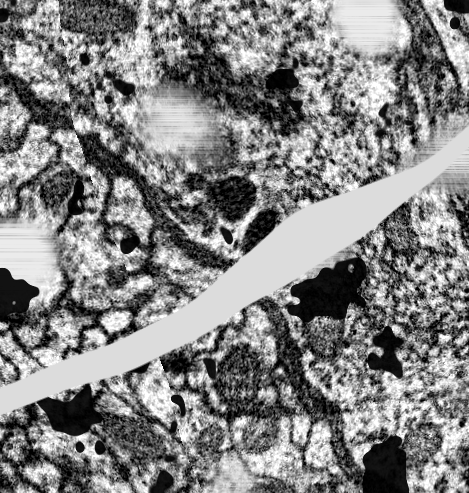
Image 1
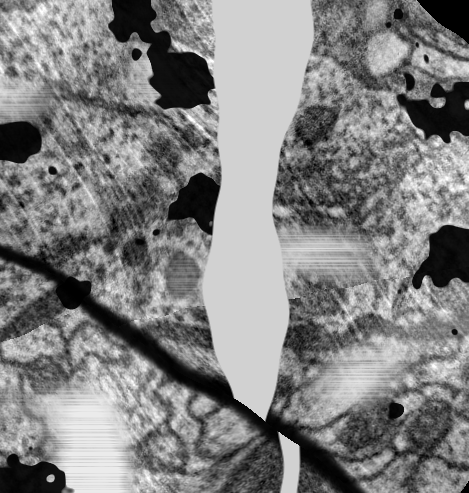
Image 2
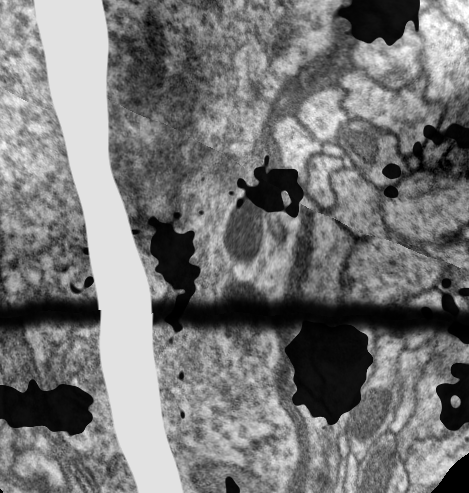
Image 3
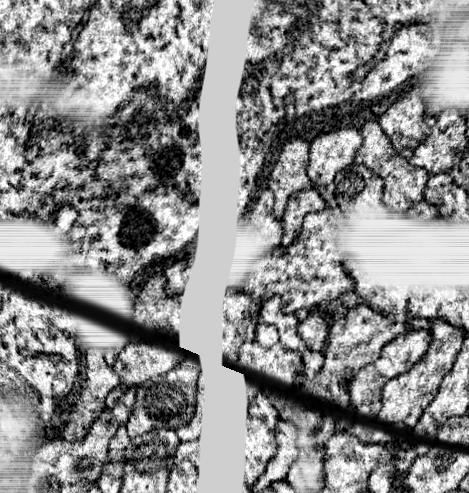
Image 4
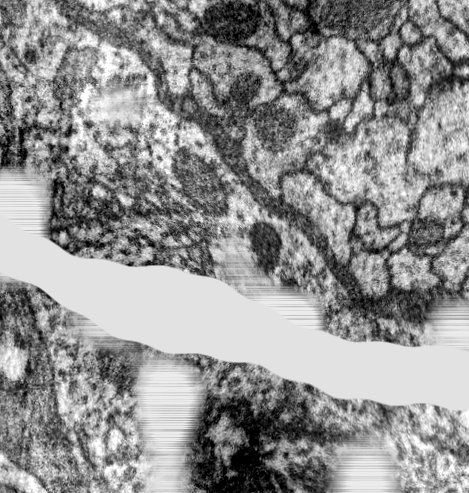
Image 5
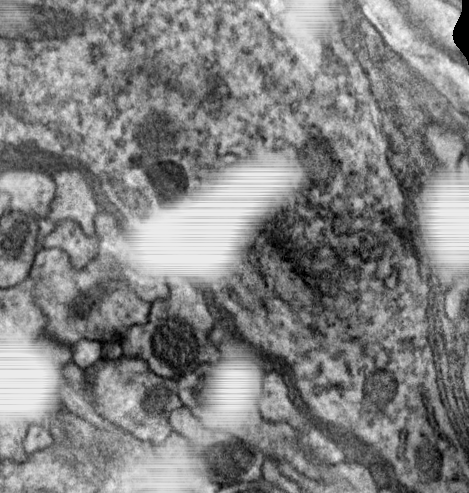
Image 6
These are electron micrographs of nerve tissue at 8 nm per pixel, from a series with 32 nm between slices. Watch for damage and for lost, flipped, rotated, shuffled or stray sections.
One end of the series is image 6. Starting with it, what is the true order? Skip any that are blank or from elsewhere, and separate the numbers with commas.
6, 1, 3, 5, 4, 2

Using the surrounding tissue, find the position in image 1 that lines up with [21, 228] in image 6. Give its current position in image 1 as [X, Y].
[65, 179]

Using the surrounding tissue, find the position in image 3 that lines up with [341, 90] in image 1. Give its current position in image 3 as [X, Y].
[52, 212]

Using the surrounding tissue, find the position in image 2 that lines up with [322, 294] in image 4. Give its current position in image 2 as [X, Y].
[139, 433]

